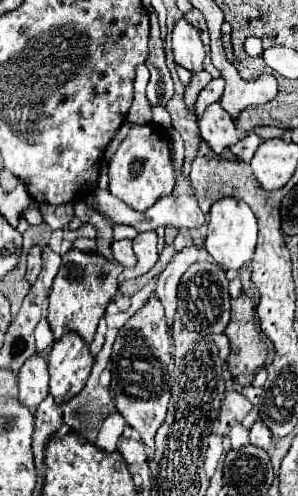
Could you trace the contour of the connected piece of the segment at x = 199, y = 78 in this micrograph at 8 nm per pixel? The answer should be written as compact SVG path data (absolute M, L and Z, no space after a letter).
M199 70L197 74L191 74L189 84L185 86L185 106L189 110L193 110L193 104L197 100L197 94L209 84L209 80L211 80L211 74L205 72L205 70Z

